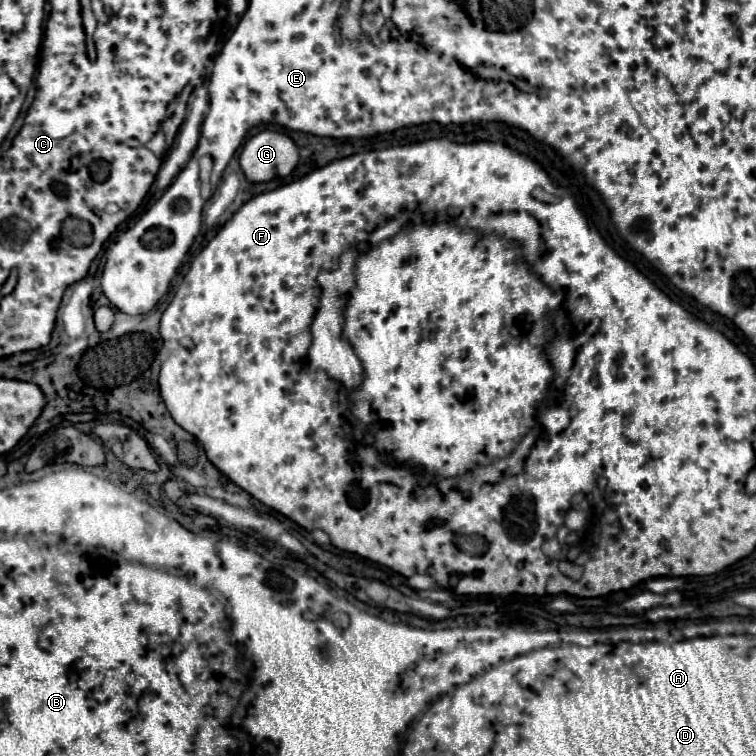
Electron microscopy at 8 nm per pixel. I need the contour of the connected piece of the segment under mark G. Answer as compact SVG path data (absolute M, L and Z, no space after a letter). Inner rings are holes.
M262 130L254 134L242 148L240 168L244 176L254 182L270 182L278 176L288 176L298 164L298 148L282 132Z

